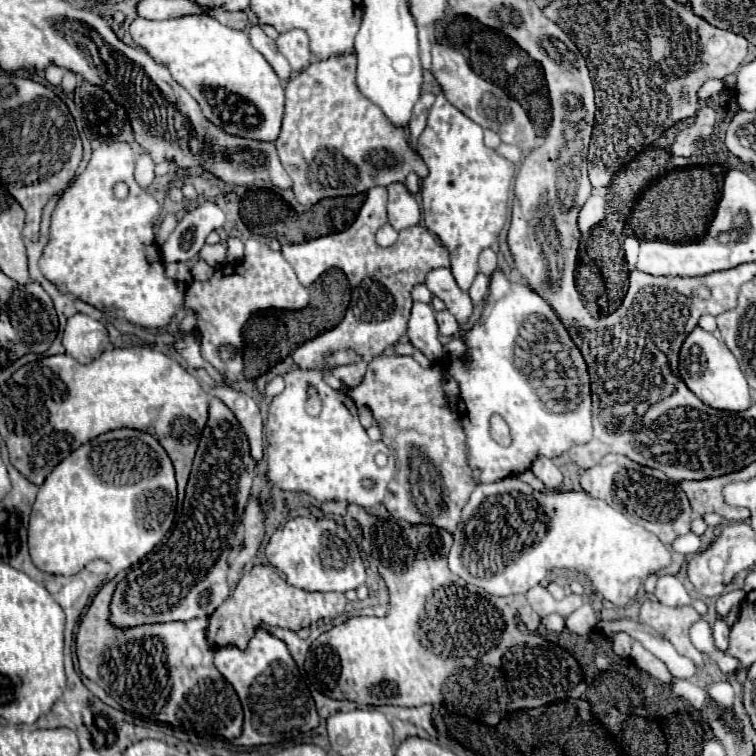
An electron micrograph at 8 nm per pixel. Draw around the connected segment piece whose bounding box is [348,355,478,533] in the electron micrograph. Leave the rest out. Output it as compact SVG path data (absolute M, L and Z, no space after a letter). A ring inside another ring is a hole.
M378 355L368 363L364 381L348 395L360 407L370 407L382 429L382 441L396 459L396 477L388 485L386 509L408 523L426 523L448 533L456 531L460 511L478 485L466 459L466 435L460 419L452 415L444 389L444 367L422 367L412 357Z

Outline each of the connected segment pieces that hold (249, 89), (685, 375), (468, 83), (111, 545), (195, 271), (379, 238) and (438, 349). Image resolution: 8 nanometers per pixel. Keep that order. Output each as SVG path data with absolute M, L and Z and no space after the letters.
M200 13L164 21L138 17L130 25L130 35L156 63L170 69L172 77L198 101L210 123L244 139L278 139L284 115L284 87L262 53L250 45L246 31L228 29L212 15Z
M694 327L688 337L684 339L680 353L678 353L678 371L686 387L706 405L724 411L744 411L750 403L748 383L736 357L730 353L724 341L716 339L712 333L704 331L702 327Z
M436 43L432 47L432 75L434 75L436 85L446 95L446 99L456 109L460 109L466 117L470 117L474 123L478 123L484 129L488 127L488 129L496 131L498 135L502 135L504 143L516 145L522 151L532 151L536 147L536 131L534 131L534 125L532 125L528 113L520 107L518 101L508 97L500 87L496 87L494 83L476 75L460 51L454 51L448 45Z
M134 429L108 431L72 451L40 485L28 525L28 547L32 563L54 575L76 575L86 563L104 559L110 563L110 579L130 569L161 543L174 523L176 479L174 467L162 445L148 433Z
M198 261L198 263L192 267L192 277L194 277L194 279L200 279L200 281L210 279L212 273L214 273L214 269L212 269L208 263L204 263L204 261Z
M390 223L382 225L382 227L378 229L378 233L376 233L376 243L378 243L380 247L390 247L396 239L398 239L398 231L396 231Z
M414 303L408 321L408 337L416 349L420 349L432 363L442 357L442 345L438 341L438 325L434 309L428 303Z

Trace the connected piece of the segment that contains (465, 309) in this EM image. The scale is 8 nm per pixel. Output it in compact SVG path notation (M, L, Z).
M430 269L428 275L426 275L426 287L436 295L440 297L444 303L446 303L446 309L456 317L458 325L464 327L466 321L470 319L472 315L472 301L470 301L470 295L468 291L462 291L456 281L452 279L452 273L450 269Z

